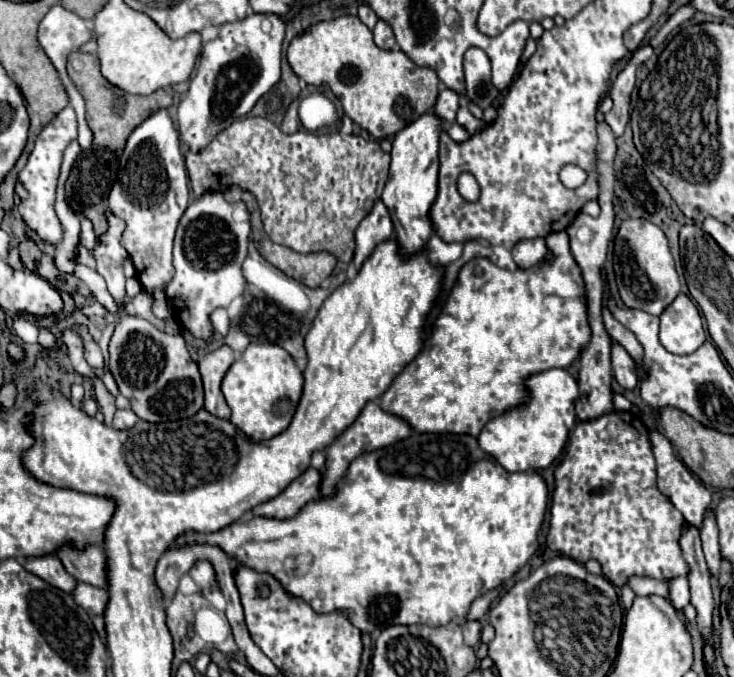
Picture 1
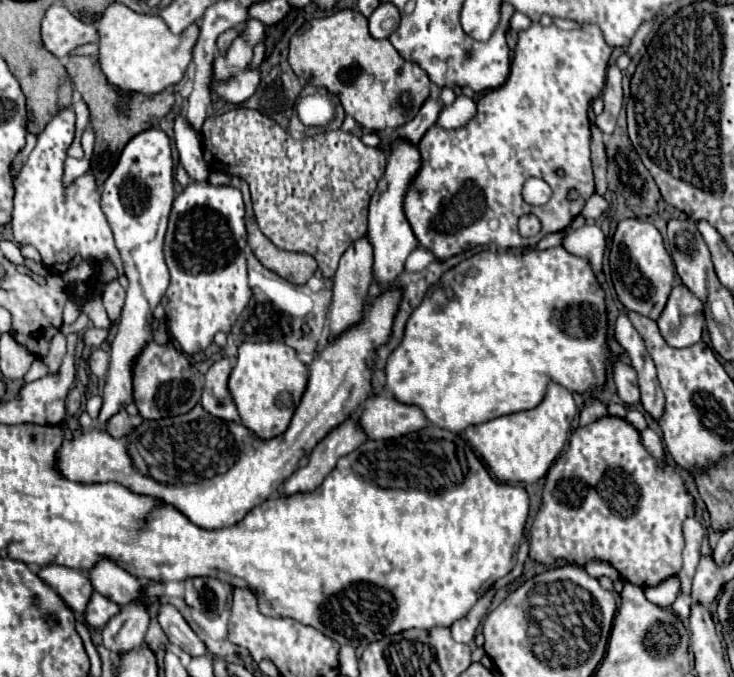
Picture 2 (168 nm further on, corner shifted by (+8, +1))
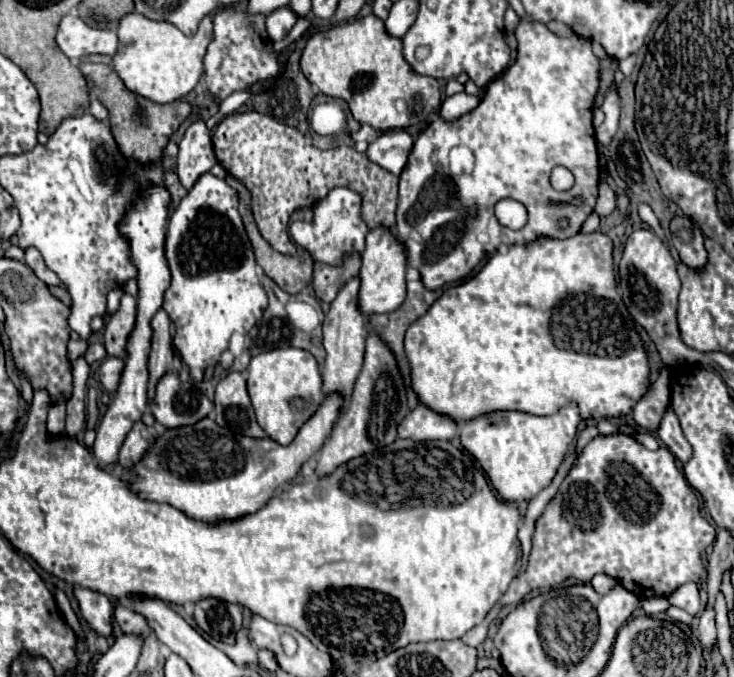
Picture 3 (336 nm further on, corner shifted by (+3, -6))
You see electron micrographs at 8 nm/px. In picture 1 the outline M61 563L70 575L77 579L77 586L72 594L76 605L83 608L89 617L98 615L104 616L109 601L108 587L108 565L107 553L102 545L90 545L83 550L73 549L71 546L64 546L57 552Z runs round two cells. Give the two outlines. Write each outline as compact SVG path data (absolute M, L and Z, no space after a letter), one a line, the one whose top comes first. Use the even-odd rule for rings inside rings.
M90 545L83 550L64 546L56 555L68 573L73 575L78 582L107 589L107 553L102 545Z
M77 582L72 599L76 601L77 606L82 607L87 612L89 617L104 616L107 602L109 601L109 592L106 589Z

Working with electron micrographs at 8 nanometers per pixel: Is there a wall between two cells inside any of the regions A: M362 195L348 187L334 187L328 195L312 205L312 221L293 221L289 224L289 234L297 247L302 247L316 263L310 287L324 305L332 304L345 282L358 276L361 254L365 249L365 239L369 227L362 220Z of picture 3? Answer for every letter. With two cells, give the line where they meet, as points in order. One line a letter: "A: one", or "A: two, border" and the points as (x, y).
A: two, border (360, 254), (348, 254), (337, 266), (319, 261), (316, 263)

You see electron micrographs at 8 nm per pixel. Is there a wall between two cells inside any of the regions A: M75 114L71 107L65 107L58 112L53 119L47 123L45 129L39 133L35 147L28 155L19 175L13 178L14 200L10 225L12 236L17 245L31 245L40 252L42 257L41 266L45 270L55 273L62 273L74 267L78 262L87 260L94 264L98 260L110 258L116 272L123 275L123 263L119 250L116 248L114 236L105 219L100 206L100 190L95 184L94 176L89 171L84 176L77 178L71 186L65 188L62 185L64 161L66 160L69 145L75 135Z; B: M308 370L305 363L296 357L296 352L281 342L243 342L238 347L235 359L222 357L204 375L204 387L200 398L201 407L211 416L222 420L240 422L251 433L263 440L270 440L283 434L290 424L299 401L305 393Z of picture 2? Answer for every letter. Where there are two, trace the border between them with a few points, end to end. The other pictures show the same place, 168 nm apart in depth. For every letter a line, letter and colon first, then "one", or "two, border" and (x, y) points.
A: one
B: two, border (233, 360), (226, 387), (240, 421)

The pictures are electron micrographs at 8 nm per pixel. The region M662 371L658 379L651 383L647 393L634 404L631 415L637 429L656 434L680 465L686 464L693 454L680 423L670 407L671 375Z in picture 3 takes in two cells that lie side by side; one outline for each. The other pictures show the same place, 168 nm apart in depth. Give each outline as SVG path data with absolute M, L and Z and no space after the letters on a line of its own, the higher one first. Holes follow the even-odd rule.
M662 371L658 379L651 383L647 393L634 404L631 415L636 422L637 429L656 434L663 414L670 407L671 375Z
M671 407L664 412L663 419L659 422L656 437L671 451L680 465L686 464L691 458L693 454L692 447L684 437L680 423Z

